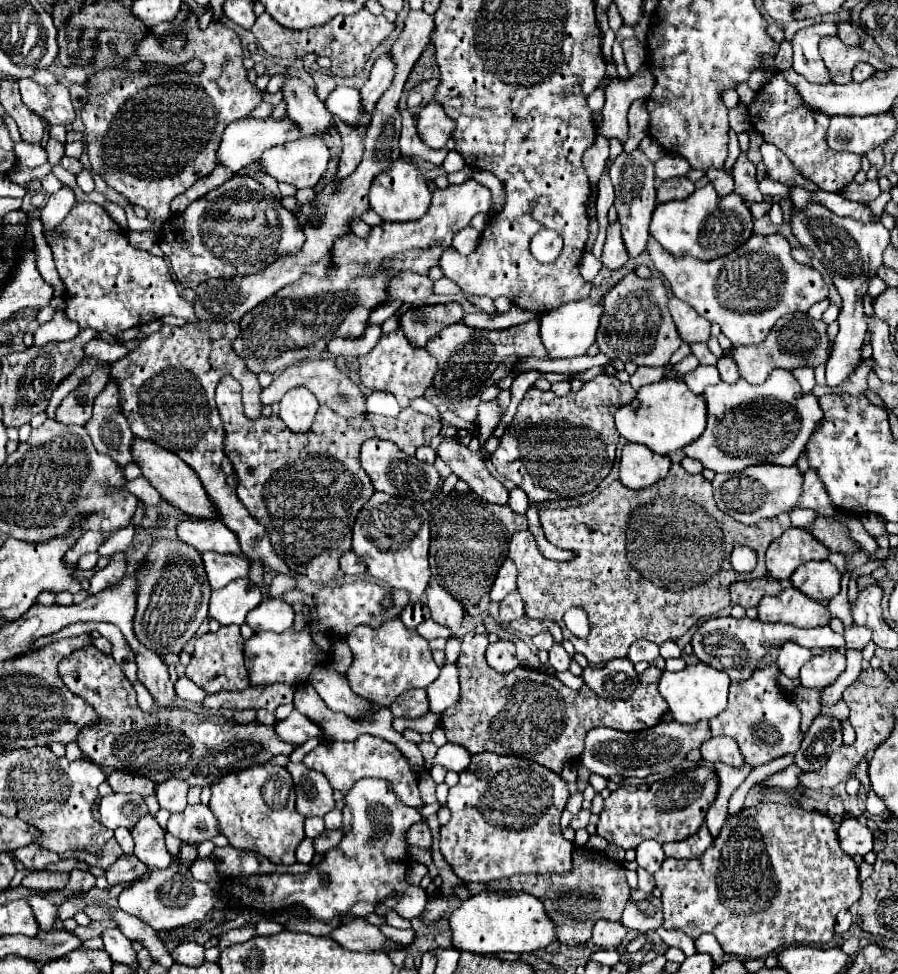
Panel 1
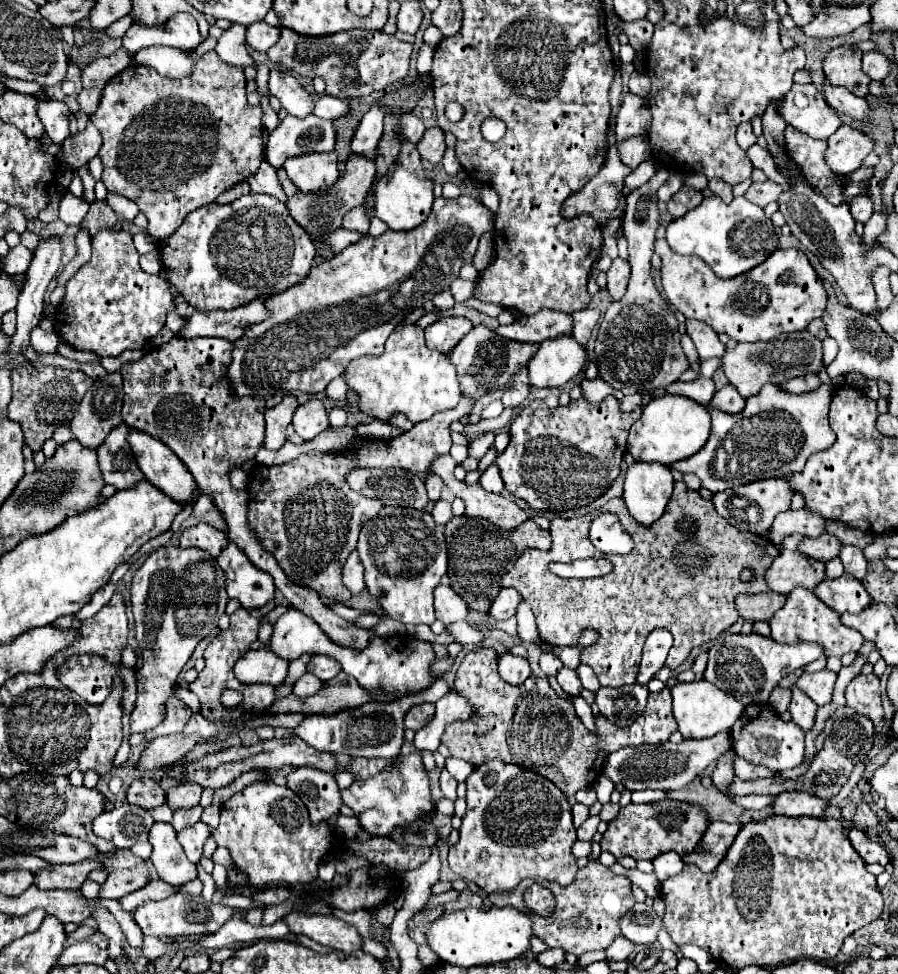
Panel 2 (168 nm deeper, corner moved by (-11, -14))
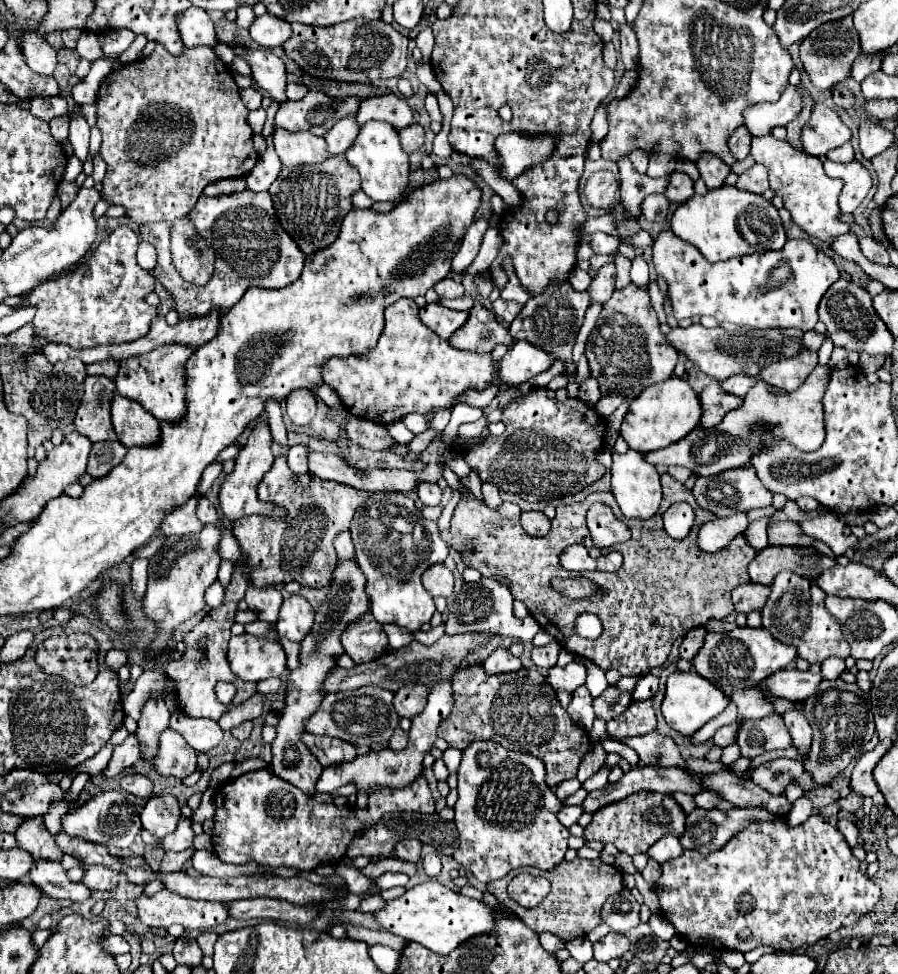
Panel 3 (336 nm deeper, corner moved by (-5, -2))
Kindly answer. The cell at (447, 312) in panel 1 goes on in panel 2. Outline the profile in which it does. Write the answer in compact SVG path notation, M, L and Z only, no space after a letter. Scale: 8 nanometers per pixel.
M440 318L424 330L426 344L428 348L448 354L472 328L474 324L468 318Z

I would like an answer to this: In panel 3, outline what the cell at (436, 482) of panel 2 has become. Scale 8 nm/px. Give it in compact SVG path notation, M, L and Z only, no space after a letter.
M420 482L418 484L418 498L426 504L426 506L438 506L440 504L440 486L434 482Z

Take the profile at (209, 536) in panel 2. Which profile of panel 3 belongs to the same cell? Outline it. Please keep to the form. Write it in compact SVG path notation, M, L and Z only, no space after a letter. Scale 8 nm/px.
M192 496L188 502L178 506L166 520L162 520L162 532L166 536L186 536L186 534L198 534L202 532L202 522L196 516L196 504L198 500Z

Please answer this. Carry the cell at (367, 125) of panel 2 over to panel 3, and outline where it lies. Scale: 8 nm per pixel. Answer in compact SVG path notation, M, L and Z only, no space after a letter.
M350 114L350 116L338 120L334 124L334 128L324 136L328 142L330 156L344 154L354 144L354 140L358 138L358 132L360 132L360 124L356 120L356 114Z

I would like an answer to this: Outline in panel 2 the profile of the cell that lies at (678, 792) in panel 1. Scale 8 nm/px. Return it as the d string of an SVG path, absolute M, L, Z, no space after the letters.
M662 800L654 804L628 804L612 822L608 822L608 830L602 834L600 846L616 858L632 856L634 860L654 860L658 854L668 850L684 856L692 852L692 848L696 848L706 828L708 816L696 804L676 800Z

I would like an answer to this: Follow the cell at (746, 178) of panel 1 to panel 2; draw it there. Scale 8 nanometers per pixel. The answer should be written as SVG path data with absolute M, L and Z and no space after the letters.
M766 180L766 182L754 182L744 196L750 202L758 204L760 208L766 208L770 202L778 200L780 194L782 194L782 188L778 184L774 184L774 182L770 182L770 180Z

